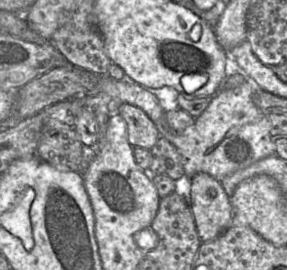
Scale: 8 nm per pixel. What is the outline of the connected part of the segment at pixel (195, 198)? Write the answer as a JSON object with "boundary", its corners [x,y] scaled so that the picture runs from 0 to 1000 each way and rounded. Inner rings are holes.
{"boundary":[[[697,637],[666,659],[659,752],[700,896],[746,889],[801,841],[815,796],[801,730],[767,674],[728,644]]]}

